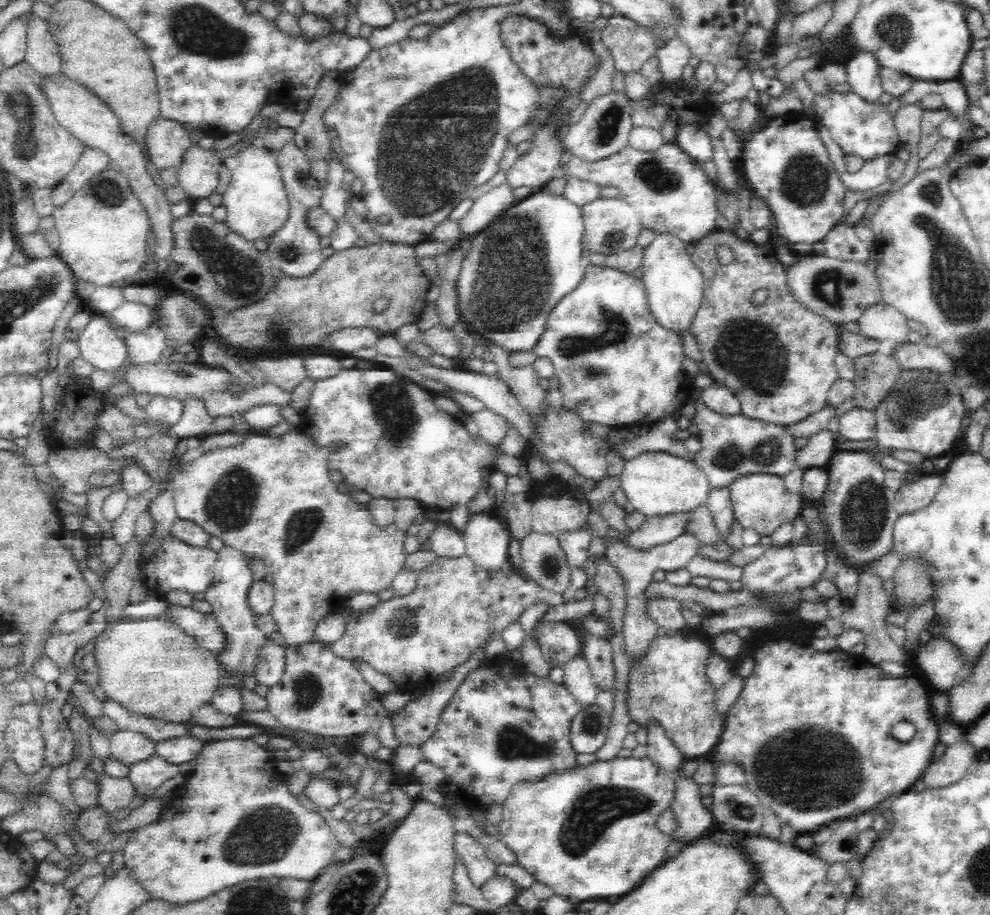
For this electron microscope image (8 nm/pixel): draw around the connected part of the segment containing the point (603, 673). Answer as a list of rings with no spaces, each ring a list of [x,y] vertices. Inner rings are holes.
[[[572,618],[568,623],[578,637],[579,654],[587,660],[598,691],[610,690],[614,682],[615,666],[609,639],[588,631],[581,619]]]

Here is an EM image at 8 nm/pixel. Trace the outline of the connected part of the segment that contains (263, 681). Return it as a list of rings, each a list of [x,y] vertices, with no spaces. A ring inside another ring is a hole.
[[[267,635],[257,648],[252,674],[258,684],[270,688],[280,681],[284,663],[285,646]]]

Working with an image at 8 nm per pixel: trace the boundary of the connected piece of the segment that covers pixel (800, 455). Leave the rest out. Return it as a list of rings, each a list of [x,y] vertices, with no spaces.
[[[822,428],[820,432],[812,435],[807,446],[796,450],[794,467],[802,470],[812,466],[825,467],[830,460],[830,455],[837,451],[837,434]]]

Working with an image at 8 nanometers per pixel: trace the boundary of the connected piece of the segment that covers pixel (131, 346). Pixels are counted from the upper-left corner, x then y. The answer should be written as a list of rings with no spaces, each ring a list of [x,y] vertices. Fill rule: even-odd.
[[[154,320],[150,321],[146,328],[131,332],[125,342],[128,359],[136,362],[161,360],[161,352],[165,347],[163,332]]]

